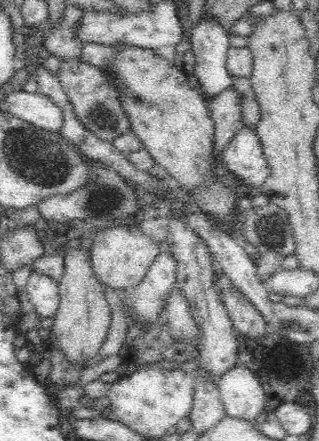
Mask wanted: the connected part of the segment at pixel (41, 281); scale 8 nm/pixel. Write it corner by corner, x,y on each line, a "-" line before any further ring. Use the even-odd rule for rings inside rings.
32,271
26,283
30,303
36,317
55,318
58,312
60,296
56,277
47,276
39,271

